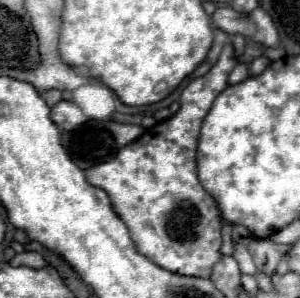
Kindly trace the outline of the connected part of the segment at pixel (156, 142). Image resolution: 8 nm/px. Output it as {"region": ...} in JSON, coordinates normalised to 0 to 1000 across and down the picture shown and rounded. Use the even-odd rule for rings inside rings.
{"region":[[[757,148],[717,208],[717,221],[670,262],[650,262],[623,282],[623,295],[603,309],[597,336],[597,369],[530,409],[530,423],[483,436],[450,477],[410,490],[397,517],[363,537],[337,544],[330,557],[303,557],[303,570],[283,570],[283,597],[303,624],[323,624],[357,644],[370,664],[370,691],[383,718],[417,745],[430,765],[430,785],[470,852],[503,866],[523,893],[603,919],[603,926],[657,926],[657,933],[690,933],[703,919],[703,899],[717,893],[723,872],[737,872],[737,738],[730,711],[717,698],[710,664],[683,644],[657,597],[657,477],[663,477],[663,436],[677,416],[683,383],[697,376],[710,336],[723,329],[730,309],[757,295],[757,262],[763,242],[783,228],[790,195],[777,181],[770,148]]]}

